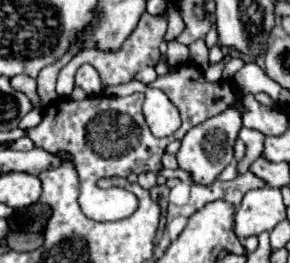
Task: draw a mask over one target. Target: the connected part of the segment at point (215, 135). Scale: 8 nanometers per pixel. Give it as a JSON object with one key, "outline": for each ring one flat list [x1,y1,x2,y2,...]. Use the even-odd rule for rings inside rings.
{"outline":[[228,107,226,111,210,117,208,121,192,127,186,133,186,137,182,139,180,151,176,153,180,169,188,171,190,177,192,177,192,181,196,185,210,187,218,179,218,175,222,173,222,169,226,165,230,165,230,161,234,159,234,143,238,139,238,131,240,129,242,129,242,113,236,107],[206,135,208,135,208,153,204,151,204,137]]}

